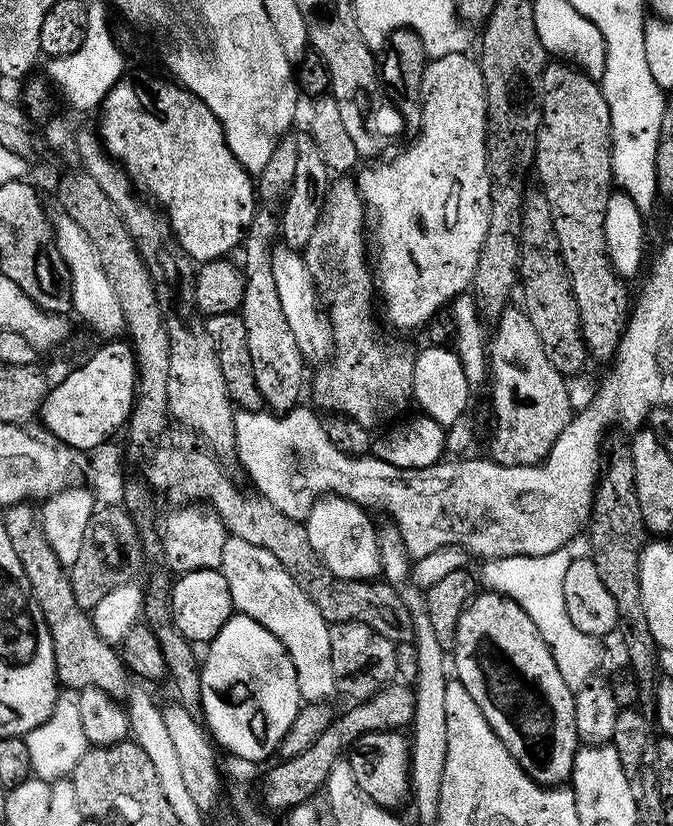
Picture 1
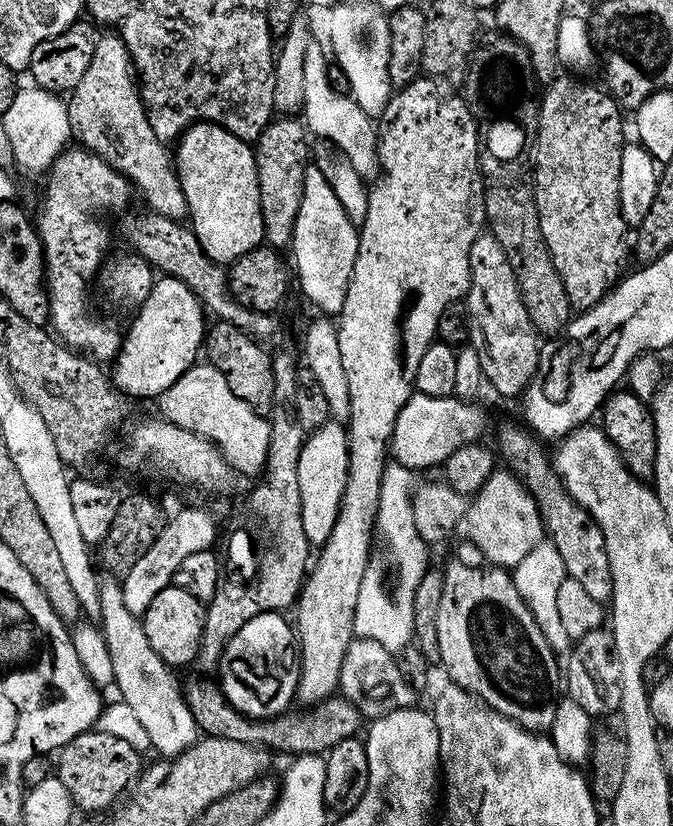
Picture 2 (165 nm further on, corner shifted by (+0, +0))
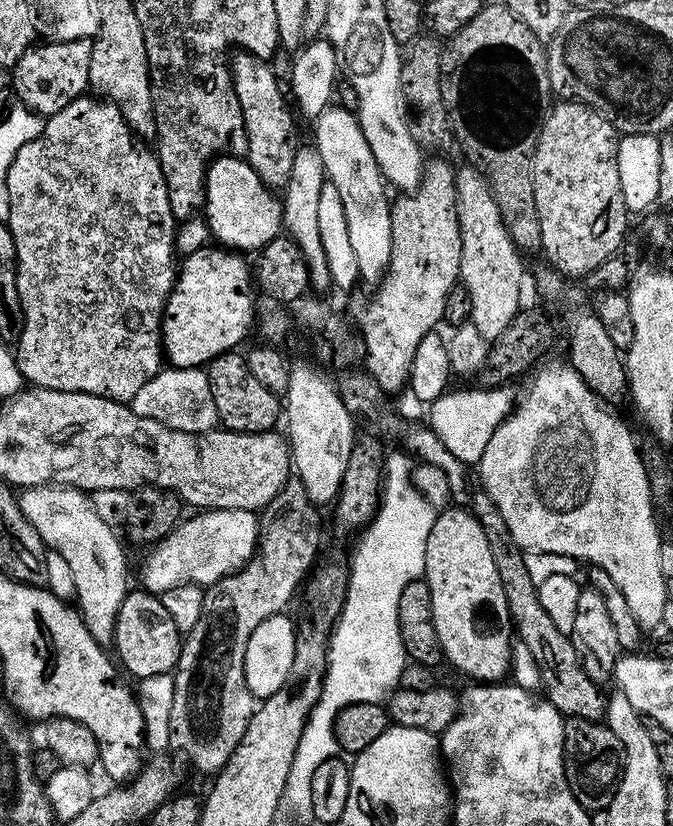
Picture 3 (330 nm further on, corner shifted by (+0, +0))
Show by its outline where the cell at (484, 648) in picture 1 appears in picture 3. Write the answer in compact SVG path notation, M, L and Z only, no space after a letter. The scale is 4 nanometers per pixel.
M448 506L437 515L426 539L423 579L430 586L430 606L434 610L434 630L438 634L440 650L445 661L449 660L460 672L473 676L476 682L500 682L509 675L512 666L512 641L514 623L503 582L498 576L486 533L478 518L466 507Z

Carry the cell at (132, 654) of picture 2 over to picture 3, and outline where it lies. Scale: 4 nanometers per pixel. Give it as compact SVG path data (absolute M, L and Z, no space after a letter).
M37 484L19 493L20 512L41 535L51 551L62 554L74 570L76 587L75 603L84 618L86 630L93 638L108 646L116 638L116 615L125 596L130 591L128 585L128 564L124 561L124 548L117 533L94 510L89 493L63 484Z

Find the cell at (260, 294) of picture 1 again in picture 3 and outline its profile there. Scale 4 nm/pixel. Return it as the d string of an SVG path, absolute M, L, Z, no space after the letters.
M240 50L237 53L230 60L230 83L242 106L242 118L248 135L246 159L266 187L280 190L291 176L298 147L297 141L292 141L296 136L296 124L292 121L294 112L286 97L278 92L278 82L271 72L270 64L251 56L249 52Z

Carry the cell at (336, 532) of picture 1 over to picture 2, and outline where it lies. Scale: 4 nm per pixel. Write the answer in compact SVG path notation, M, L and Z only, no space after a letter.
M326 422L305 439L298 458L298 490L302 498L302 530L306 530L309 545L322 546L330 538L340 514L340 503L348 486L348 432L340 422Z

